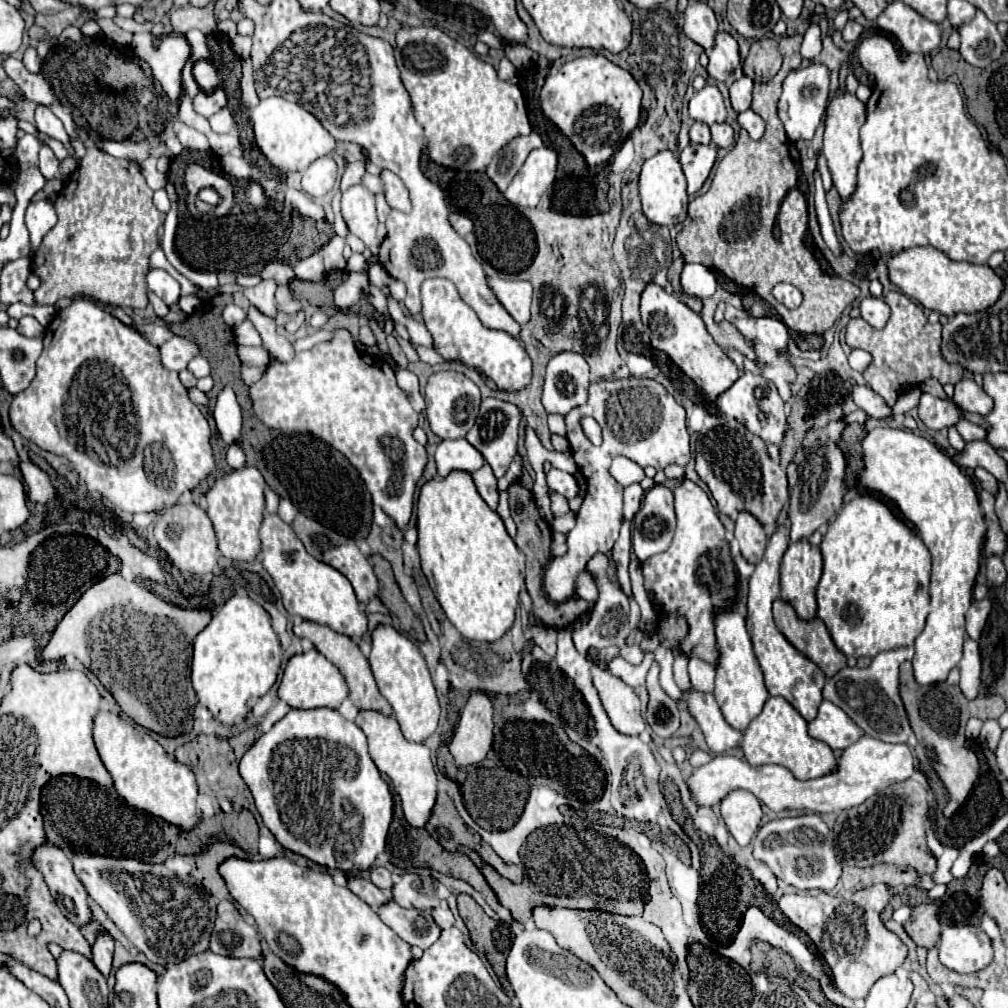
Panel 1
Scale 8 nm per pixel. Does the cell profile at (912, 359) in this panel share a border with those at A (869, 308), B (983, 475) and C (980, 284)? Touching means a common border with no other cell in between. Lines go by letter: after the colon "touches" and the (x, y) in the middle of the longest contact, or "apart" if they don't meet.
A: touches (887, 320)
B: apart
C: touches (913, 300)

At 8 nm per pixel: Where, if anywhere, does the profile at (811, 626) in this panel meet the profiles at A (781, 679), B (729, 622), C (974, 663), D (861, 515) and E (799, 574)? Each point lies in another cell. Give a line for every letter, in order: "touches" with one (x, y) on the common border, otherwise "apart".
A: touches (793, 644)
B: apart
C: apart
D: touches (831, 636)
E: touches (795, 610)

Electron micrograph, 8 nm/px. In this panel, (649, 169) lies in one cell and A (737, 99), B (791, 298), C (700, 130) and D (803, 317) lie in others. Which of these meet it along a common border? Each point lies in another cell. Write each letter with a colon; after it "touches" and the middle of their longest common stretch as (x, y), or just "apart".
A: apart
B: apart
C: apart
D: touches (686, 208)

